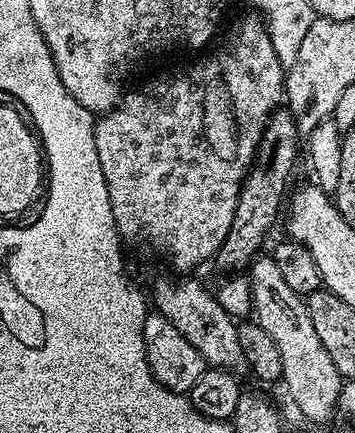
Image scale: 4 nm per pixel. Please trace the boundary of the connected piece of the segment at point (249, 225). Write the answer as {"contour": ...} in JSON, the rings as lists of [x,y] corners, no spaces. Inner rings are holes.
{"contour":[[[277,108],[268,118],[268,127],[264,130],[264,139],[260,149],[256,151],[256,160],[252,169],[244,177],[240,186],[238,208],[234,212],[234,224],[222,240],[215,261],[220,262],[228,272],[244,272],[251,267],[252,262],[261,253],[264,237],[272,230],[276,217],[280,214],[280,205],[285,205],[284,193],[288,190],[288,181],[292,178],[292,169],[296,166],[296,157],[302,154],[302,135],[291,111],[287,108]]]}

